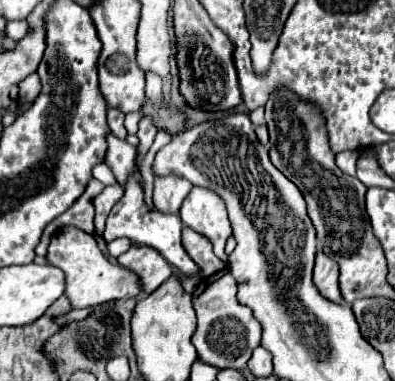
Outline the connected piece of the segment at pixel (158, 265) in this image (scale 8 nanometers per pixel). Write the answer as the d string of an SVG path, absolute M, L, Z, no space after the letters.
M132 246L128 252L118 256L118 264L140 276L146 294L154 292L174 274L174 268L164 260L164 256L148 246Z

